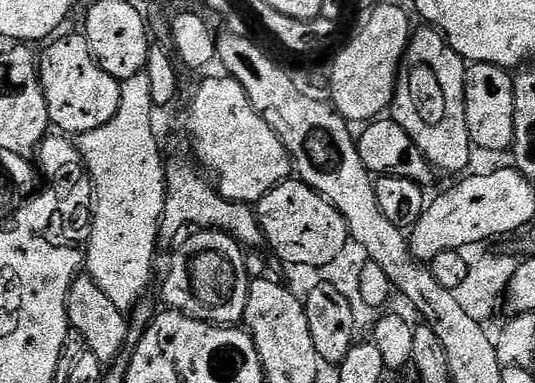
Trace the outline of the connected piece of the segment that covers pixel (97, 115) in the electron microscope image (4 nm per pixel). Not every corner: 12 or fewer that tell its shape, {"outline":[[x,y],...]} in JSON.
{"outline":[[86,34],[38,55],[51,126],[78,136],[109,124],[121,82]]}

